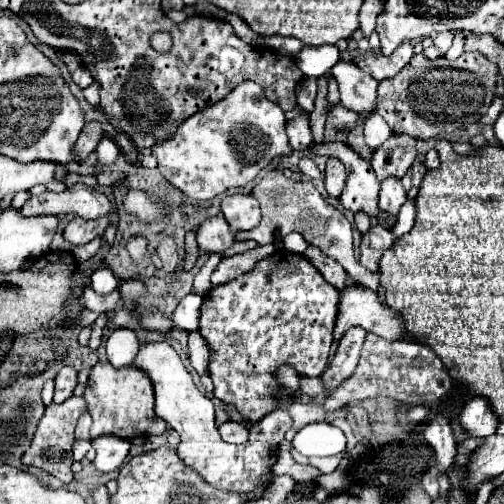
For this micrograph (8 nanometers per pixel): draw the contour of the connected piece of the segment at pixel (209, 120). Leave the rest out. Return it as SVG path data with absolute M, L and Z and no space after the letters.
M242 82L222 102L216 102L202 112L190 116L170 140L158 142L152 148L152 154L158 158L158 170L162 172L162 176L180 192L194 200L210 200L218 194L224 194L228 188L246 186L274 158L290 156L292 148L286 140L286 118L282 108L270 102L262 94L262 88L258 88L254 82Z

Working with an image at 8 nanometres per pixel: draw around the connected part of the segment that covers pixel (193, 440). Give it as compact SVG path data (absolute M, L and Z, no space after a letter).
M168 342L142 344L132 366L144 370L150 378L156 398L156 416L180 434L182 442L178 446L178 456L186 466L194 468L210 486L220 490L252 492L260 486L260 476L270 468L270 464L276 462L278 446L284 440L284 434L292 428L292 418L284 406L256 422L250 430L248 442L238 446L226 444L214 424L212 402L196 388L190 372L184 368L180 356Z

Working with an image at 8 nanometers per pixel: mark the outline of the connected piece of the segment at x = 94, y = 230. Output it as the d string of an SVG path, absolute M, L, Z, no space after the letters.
M76 218L70 226L68 226L68 242L70 244L88 244L94 238L100 238L104 234L104 230L108 228L110 220L108 218L98 218L98 220L86 220L86 218Z

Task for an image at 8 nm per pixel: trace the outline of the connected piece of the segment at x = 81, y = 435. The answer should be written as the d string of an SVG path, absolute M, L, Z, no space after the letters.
M82 414L82 418L78 420L78 426L76 426L76 438L78 440L90 440L90 424L92 424L92 418L90 414Z

